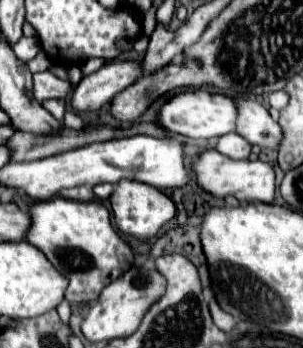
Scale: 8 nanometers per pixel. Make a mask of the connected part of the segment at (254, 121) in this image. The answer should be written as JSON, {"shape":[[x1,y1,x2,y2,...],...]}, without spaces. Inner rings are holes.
{"shape":[[234,98,234,104,238,106,238,118,236,118,236,132,246,138,250,144,256,144,260,148,278,148,282,142,282,130,280,126,270,118,268,110,254,102,244,98]]}

